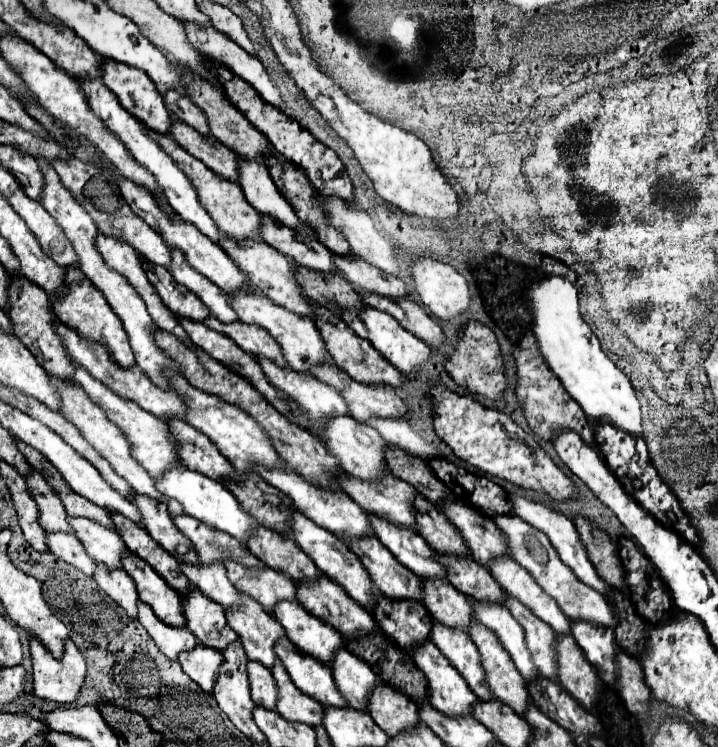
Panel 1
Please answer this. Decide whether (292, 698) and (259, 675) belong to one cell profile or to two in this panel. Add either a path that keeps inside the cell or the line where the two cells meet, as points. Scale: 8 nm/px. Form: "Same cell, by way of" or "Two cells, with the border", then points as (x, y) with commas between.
Two cells, with the border (271, 669), (272, 676), (274, 677), (277, 686), (276, 709)

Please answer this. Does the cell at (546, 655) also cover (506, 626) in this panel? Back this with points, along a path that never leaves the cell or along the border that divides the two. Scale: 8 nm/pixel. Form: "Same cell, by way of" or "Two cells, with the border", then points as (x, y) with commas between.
Two cells, with the border (504, 605), (506, 605), (510, 614), (523, 628), (529, 655), (531, 655), (532, 662), (539, 673)

